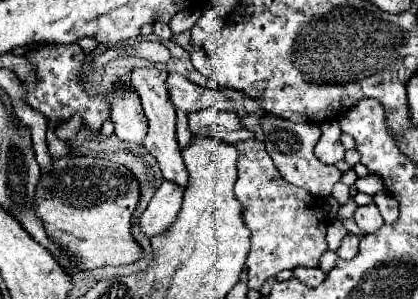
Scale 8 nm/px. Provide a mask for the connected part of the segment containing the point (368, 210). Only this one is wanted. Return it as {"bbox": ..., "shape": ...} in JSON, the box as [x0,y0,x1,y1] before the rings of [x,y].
{"bbox":[354,204,384,234],"shape":[[[368,204],[368,206],[358,206],[358,210],[354,212],[354,220],[360,228],[362,234],[370,234],[370,232],[376,232],[382,224],[384,224],[384,218],[378,210],[376,204]]]}

